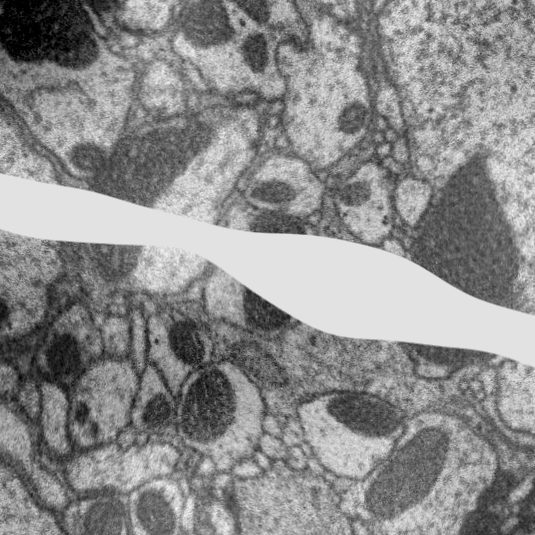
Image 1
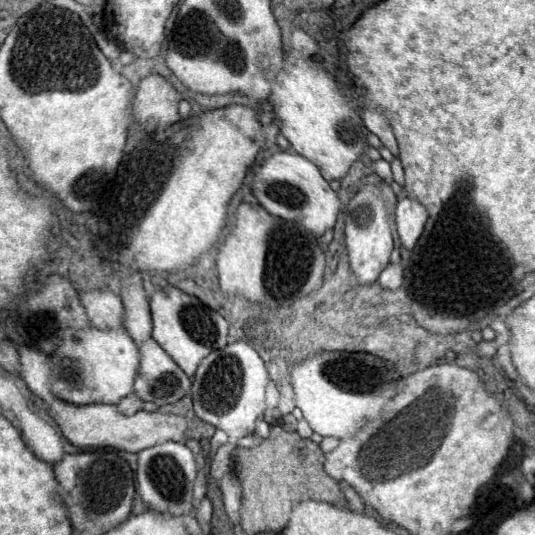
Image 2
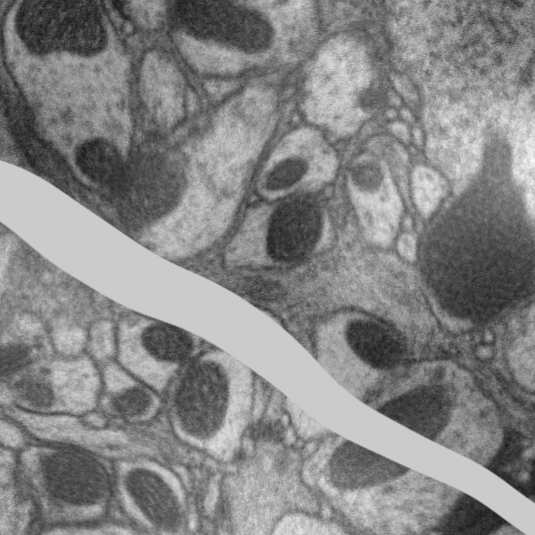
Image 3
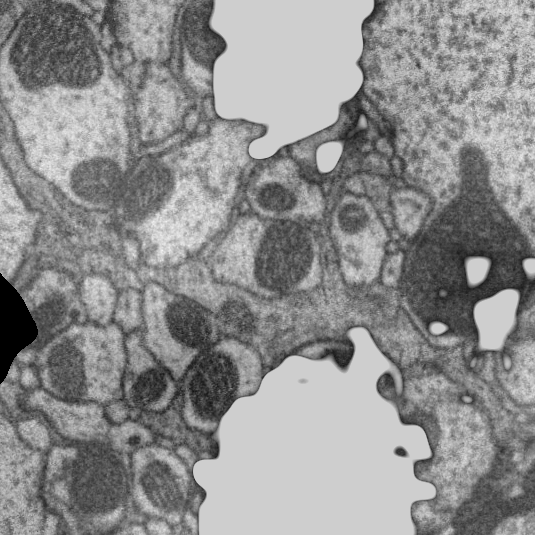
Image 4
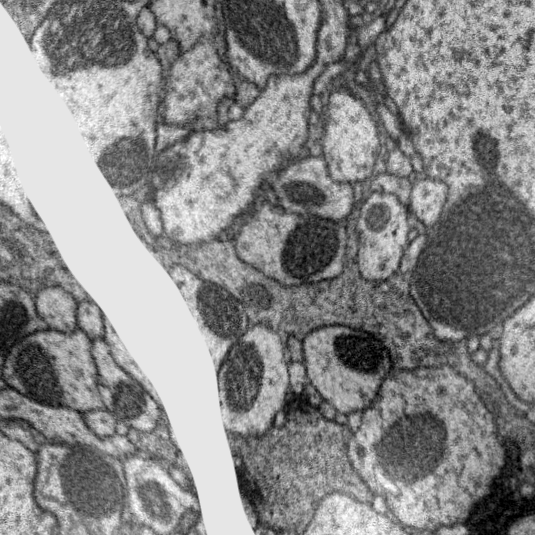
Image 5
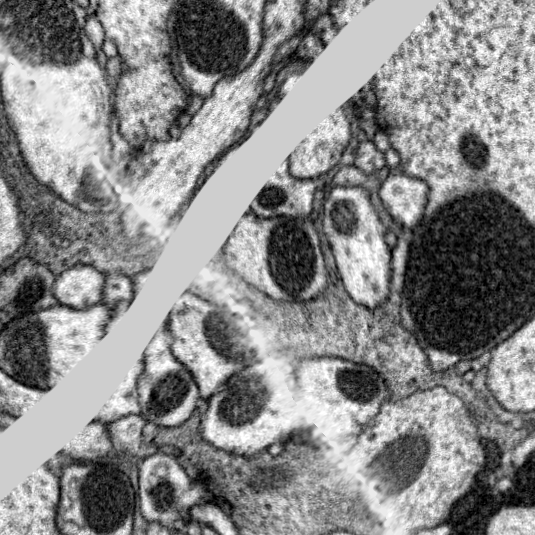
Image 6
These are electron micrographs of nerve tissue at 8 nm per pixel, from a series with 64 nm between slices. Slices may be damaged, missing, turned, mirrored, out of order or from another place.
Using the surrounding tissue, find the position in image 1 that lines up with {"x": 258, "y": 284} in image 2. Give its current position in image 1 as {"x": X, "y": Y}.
{"x": 242, "y": 309}

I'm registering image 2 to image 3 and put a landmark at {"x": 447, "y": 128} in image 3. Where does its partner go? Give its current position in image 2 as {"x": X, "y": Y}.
{"x": 421, "y": 162}

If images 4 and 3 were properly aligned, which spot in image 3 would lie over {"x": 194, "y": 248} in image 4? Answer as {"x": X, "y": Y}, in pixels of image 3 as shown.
{"x": 203, "y": 245}

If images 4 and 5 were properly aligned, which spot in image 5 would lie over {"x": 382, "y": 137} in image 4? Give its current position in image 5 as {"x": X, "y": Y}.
{"x": 405, "y": 135}

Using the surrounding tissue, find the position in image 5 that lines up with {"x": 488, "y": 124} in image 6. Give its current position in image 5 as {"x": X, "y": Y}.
{"x": 498, "y": 118}

